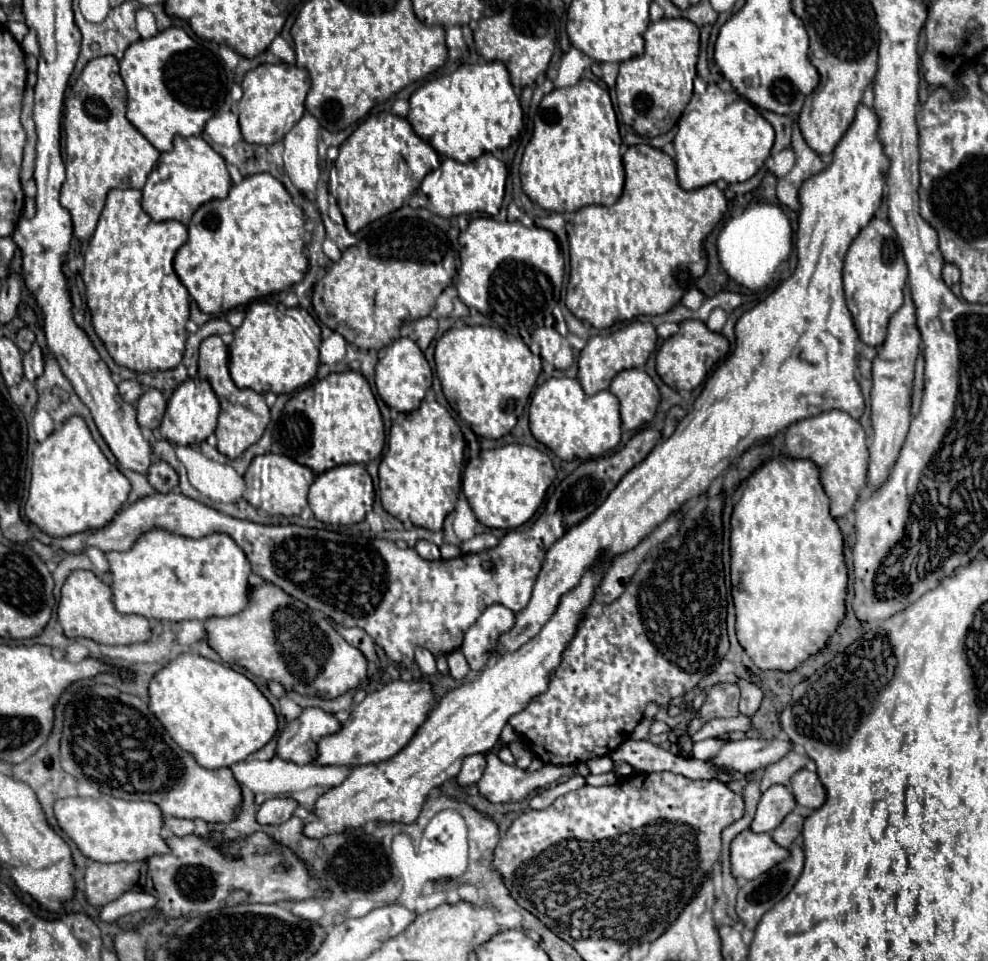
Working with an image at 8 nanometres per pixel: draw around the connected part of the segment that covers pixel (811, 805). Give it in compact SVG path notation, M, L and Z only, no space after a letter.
M801 769L791 777L791 789L793 789L795 801L811 811L819 809L827 799L817 773L811 773L807 769Z

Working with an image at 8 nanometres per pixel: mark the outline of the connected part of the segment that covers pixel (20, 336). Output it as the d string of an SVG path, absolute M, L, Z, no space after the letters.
M21 329L21 331L17 333L17 345L19 345L19 349L21 349L23 353L27 353L27 351L31 349L33 341L35 341L33 331L29 331L29 329Z

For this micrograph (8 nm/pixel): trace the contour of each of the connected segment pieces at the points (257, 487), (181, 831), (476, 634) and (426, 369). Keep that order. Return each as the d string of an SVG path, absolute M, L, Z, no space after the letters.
M265 453L265 455L257 455L251 461L251 465L243 477L245 477L247 489L249 489L249 491L245 491L245 499L253 507L257 507L257 509L261 507L269 515L291 517L291 515L301 515L303 507L307 507L307 491L315 479L315 473L309 467L299 465L297 461L283 457L281 453Z
M165 817L165 829L169 829L177 837L191 835L195 831L195 823L189 819L177 819L177 817Z
M491 605L477 619L475 625L469 627L465 639L461 643L461 651L467 657L473 671L481 671L497 643L497 637L511 629L515 623L515 613L503 605Z
M401 337L395 343L391 343L385 349L385 355L379 359L377 369L375 369L375 387L379 397L393 409L409 413L411 409L419 409L427 389L431 387L433 371L423 355L423 351L417 347L415 341Z

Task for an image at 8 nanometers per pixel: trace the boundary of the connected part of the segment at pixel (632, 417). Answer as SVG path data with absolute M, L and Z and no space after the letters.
M627 369L621 371L613 381L611 381L611 389L609 389L621 403L621 421L625 429L639 429L643 423L649 423L659 407L661 401L661 393L657 389L657 385L653 383L653 379L645 373L645 369Z

